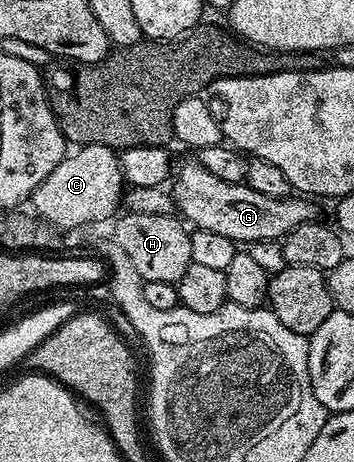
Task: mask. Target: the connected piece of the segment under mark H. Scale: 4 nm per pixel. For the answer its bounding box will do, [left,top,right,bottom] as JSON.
[113,212,193,284]

